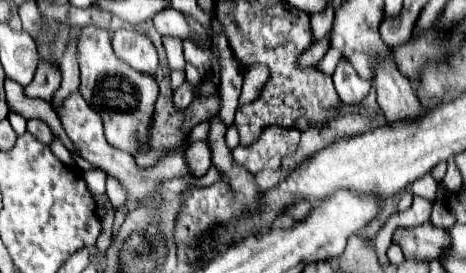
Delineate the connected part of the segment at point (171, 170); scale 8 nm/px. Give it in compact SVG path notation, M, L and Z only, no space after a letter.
M73 92L69 94L67 98L63 98L59 104L57 104L57 116L67 132L67 136L73 140L73 144L79 148L79 152L83 154L85 160L89 160L91 164L95 164L97 168L105 170L107 174L115 176L119 182L125 184L127 192L129 192L129 202L141 202L141 204L147 204L149 200L159 200L159 196L151 196L151 192L155 190L155 186L161 182L161 180L167 180L167 178L173 178L173 176L190 175L189 168L183 160L183 154L171 154L167 158L163 158L157 166L153 168L147 168L147 170L141 170L135 166L133 162L133 156L123 152L123 150L117 150L117 148L111 148L103 136L103 122L101 122L101 116L97 116L97 112L85 102L85 98L79 94L79 92Z

